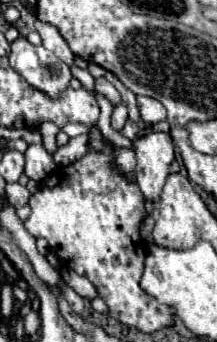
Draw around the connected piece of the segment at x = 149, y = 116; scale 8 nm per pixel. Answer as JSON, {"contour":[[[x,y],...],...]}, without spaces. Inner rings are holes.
{"contour":[[[138,96],[138,108],[140,108],[140,116],[142,116],[142,120],[144,120],[144,122],[156,124],[156,122],[166,120],[164,106],[162,106],[158,100],[154,100],[154,98]]]}

